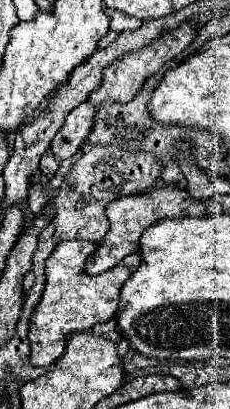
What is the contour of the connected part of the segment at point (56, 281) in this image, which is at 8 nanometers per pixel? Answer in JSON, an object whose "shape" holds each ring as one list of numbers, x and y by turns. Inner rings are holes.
{"shape":[[69,240,61,242,57,250,47,260,47,290,43,292,43,302,39,302,35,316,31,316,31,364,33,366,51,366,65,352,67,336,87,332,99,322,107,322,115,316,119,306,119,292,125,280,139,268,141,254,133,252,123,258,115,268,89,276,85,274,85,260,95,252,95,242]]}

